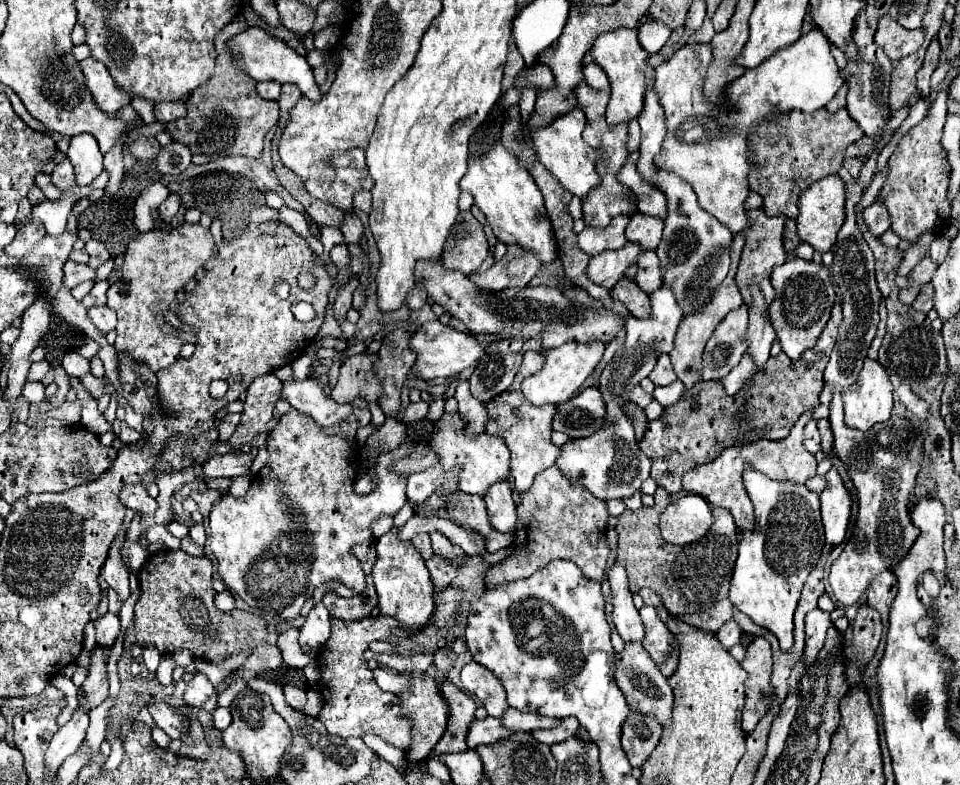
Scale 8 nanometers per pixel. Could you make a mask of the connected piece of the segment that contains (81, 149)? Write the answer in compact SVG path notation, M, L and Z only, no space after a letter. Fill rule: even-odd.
M90 134L74 136L70 140L70 148L68 148L66 156L74 164L78 186L90 186L92 180L96 176L100 176L100 172L104 170L102 152L98 150L94 136L90 136Z

